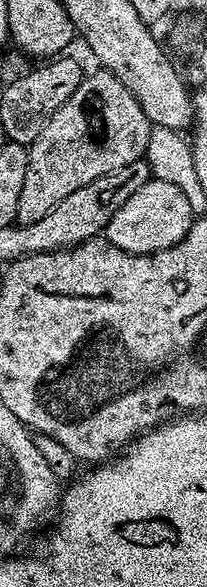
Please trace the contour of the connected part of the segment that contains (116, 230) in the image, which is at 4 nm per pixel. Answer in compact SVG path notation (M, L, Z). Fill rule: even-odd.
M153 178L143 184L143 188L135 192L135 196L127 199L115 212L115 216L111 216L103 236L111 244L115 244L115 248L123 248L123 252L150 254L179 244L179 240L183 240L183 236L189 231L190 221L191 213L183 192L175 184Z

